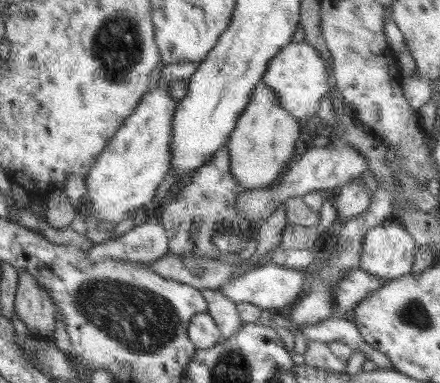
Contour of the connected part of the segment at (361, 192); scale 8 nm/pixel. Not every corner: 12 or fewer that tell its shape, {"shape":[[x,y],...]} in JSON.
{"shape":[[348,182],[334,197],[337,216],[346,222],[371,203],[366,187]]}

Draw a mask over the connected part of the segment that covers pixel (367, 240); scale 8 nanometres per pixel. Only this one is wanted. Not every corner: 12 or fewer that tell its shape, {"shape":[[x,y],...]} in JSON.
{"shape":[[397,219],[364,235],[359,268],[386,280],[411,272],[418,250]]}

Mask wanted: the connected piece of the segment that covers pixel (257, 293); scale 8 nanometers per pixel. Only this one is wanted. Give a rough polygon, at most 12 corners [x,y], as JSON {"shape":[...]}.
{"shape":[[268,262],[219,290],[273,311],[300,300],[306,269]]}

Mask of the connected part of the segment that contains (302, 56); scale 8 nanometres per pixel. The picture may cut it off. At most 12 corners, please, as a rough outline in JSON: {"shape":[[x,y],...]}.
{"shape":[[291,42],[261,83],[299,120],[316,115],[328,70],[308,42]]}

